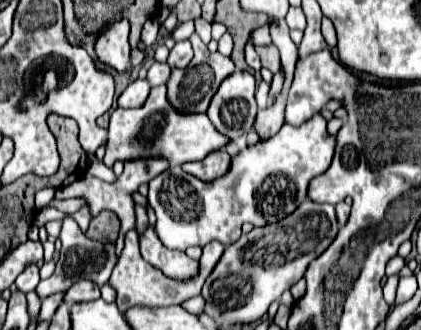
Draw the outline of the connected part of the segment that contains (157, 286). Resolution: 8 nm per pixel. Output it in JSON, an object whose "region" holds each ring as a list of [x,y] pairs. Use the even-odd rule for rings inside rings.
{"region":[[[129,230],[125,236],[125,248],[121,252],[119,258],[119,266],[115,266],[109,284],[115,286],[117,290],[117,306],[121,312],[127,312],[131,306],[173,306],[173,304],[183,304],[185,300],[201,294],[203,282],[207,280],[207,276],[211,274],[211,270],[217,266],[219,258],[223,256],[225,246],[221,242],[209,242],[207,246],[203,246],[203,254],[199,260],[199,274],[195,278],[189,280],[175,280],[175,278],[167,278],[163,276],[161,270],[155,270],[155,266],[147,264],[139,252],[139,240],[137,240],[137,230]]]}

